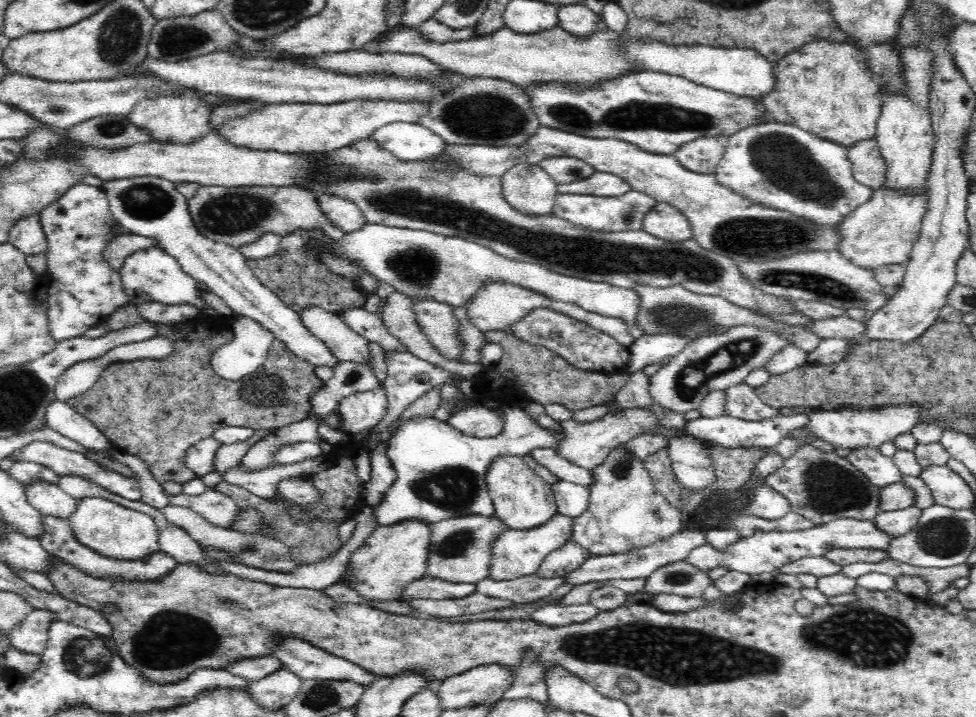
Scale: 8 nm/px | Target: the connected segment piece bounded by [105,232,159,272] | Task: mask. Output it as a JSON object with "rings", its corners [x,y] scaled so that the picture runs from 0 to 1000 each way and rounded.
{"rings":[[[128,324],[111,340],[108,349],[108,363],[120,379],[123,379],[130,358],[136,357],[142,349],[162,343],[162,336],[154,331]]]}

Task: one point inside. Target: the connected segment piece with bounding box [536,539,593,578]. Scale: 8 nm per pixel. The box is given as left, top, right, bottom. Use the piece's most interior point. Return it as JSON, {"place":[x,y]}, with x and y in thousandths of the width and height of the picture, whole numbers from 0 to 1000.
{"place":[581,778]}

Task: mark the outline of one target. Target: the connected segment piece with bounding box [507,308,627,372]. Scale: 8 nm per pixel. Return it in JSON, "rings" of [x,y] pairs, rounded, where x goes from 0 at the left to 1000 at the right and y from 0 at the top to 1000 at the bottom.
{"rings":[[[559,430],[548,431],[535,446],[523,455],[519,462],[543,480],[563,485],[592,516],[634,519],[642,499],[641,483],[633,478],[625,467],[606,457],[602,452],[593,449],[580,438]]]}

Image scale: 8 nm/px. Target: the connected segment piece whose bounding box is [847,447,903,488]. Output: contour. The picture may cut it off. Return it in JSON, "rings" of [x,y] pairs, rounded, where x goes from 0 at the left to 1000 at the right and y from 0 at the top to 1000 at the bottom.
{"rings":[[[879,623],[868,636],[868,640],[877,649],[895,676],[904,681],[906,676],[922,672],[924,658],[915,640],[906,636],[901,625]]]}

